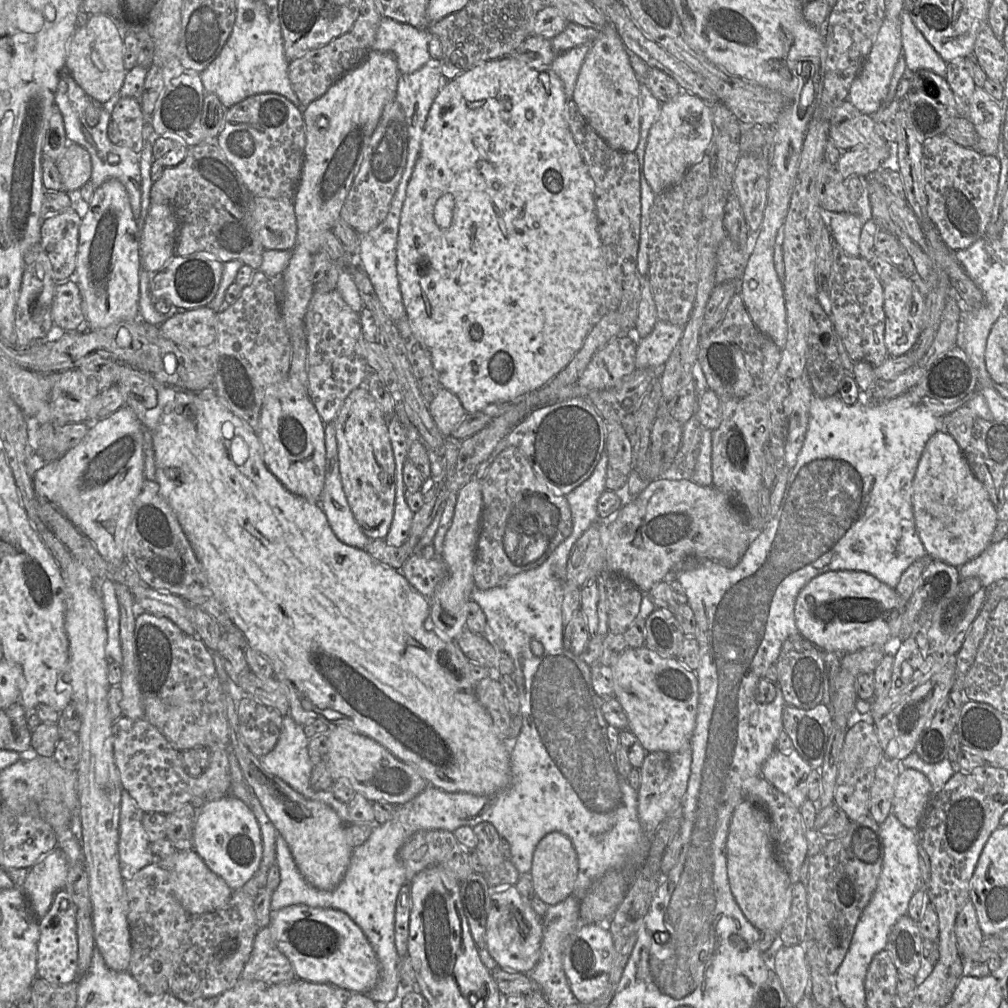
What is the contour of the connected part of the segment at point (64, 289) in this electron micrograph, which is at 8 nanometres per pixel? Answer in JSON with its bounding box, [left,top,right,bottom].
[51,281,85,331]

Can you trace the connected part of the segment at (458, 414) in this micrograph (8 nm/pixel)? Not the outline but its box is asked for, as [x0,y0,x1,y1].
[428,388,467,437]

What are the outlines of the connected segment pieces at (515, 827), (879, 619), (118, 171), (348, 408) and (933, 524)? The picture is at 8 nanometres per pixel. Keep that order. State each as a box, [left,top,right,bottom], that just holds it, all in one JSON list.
[[270,445,651,1003],[795,570,905,654],[55,68,142,221],[333,385,396,540],[912,429,997,567]]

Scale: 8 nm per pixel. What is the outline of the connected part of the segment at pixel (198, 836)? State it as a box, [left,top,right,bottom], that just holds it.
[193,794,263,891]

